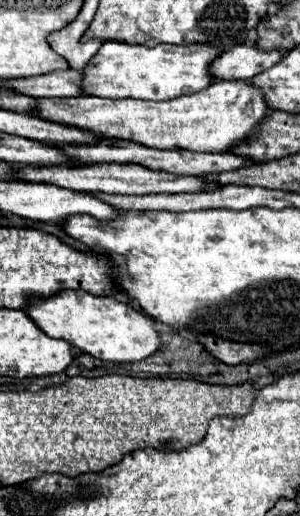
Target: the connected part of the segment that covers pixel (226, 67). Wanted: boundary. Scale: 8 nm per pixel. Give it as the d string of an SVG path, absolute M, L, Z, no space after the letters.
M245 42L215 58L211 64L211 74L217 80L251 80L259 72L275 66L283 56L283 50L261 50L257 44Z

